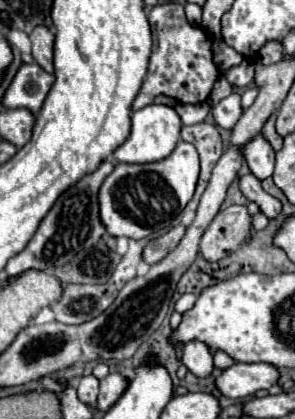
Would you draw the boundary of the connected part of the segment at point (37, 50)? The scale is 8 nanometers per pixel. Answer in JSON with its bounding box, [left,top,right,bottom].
[29,25,55,73]

